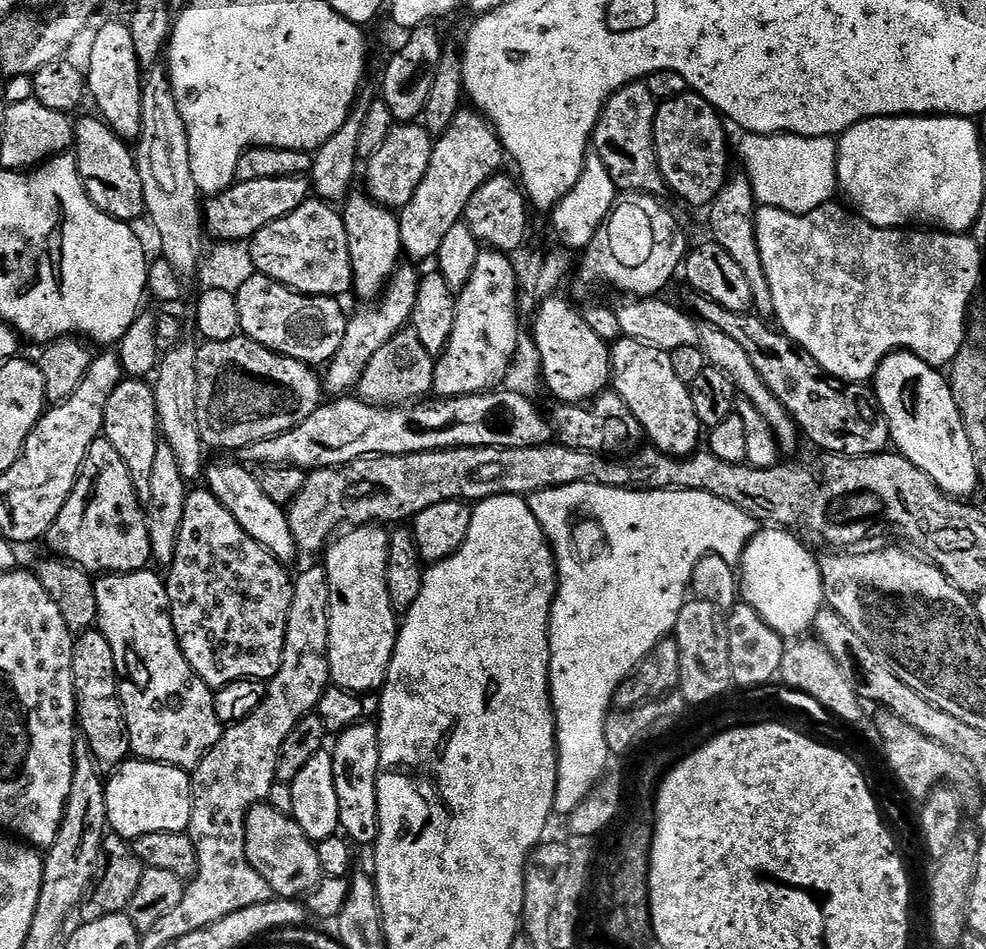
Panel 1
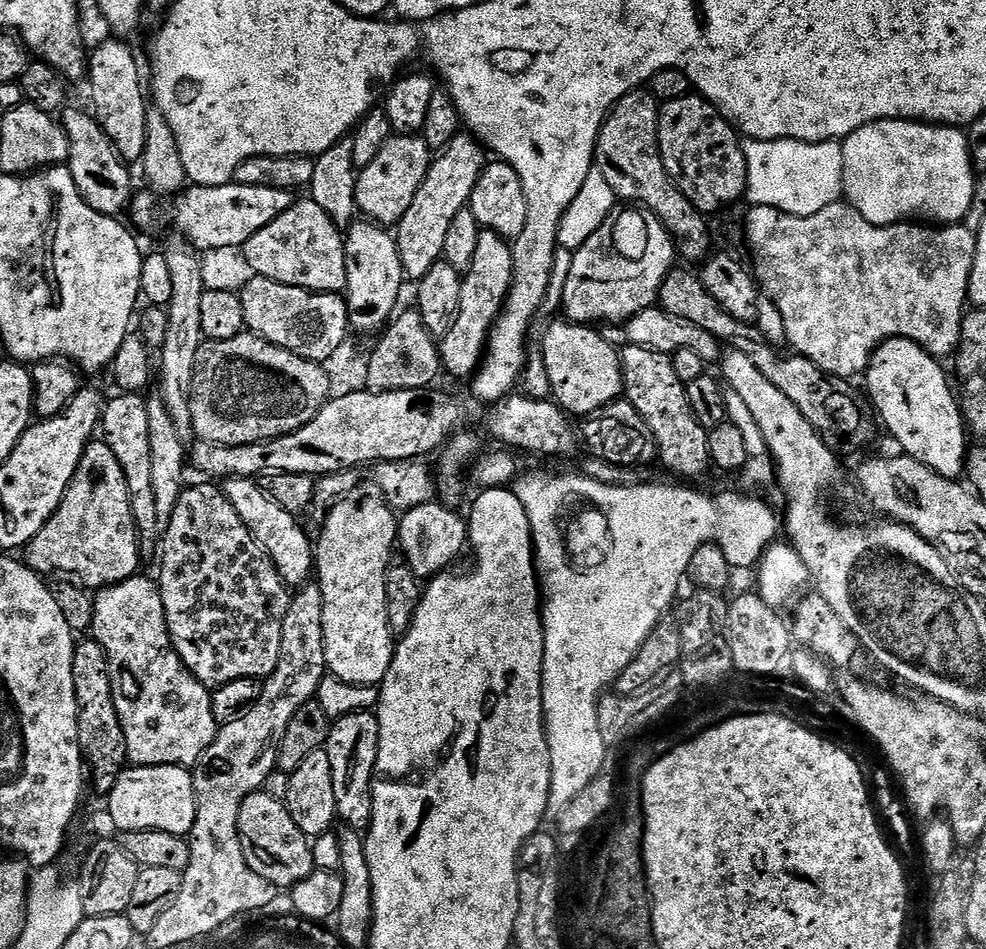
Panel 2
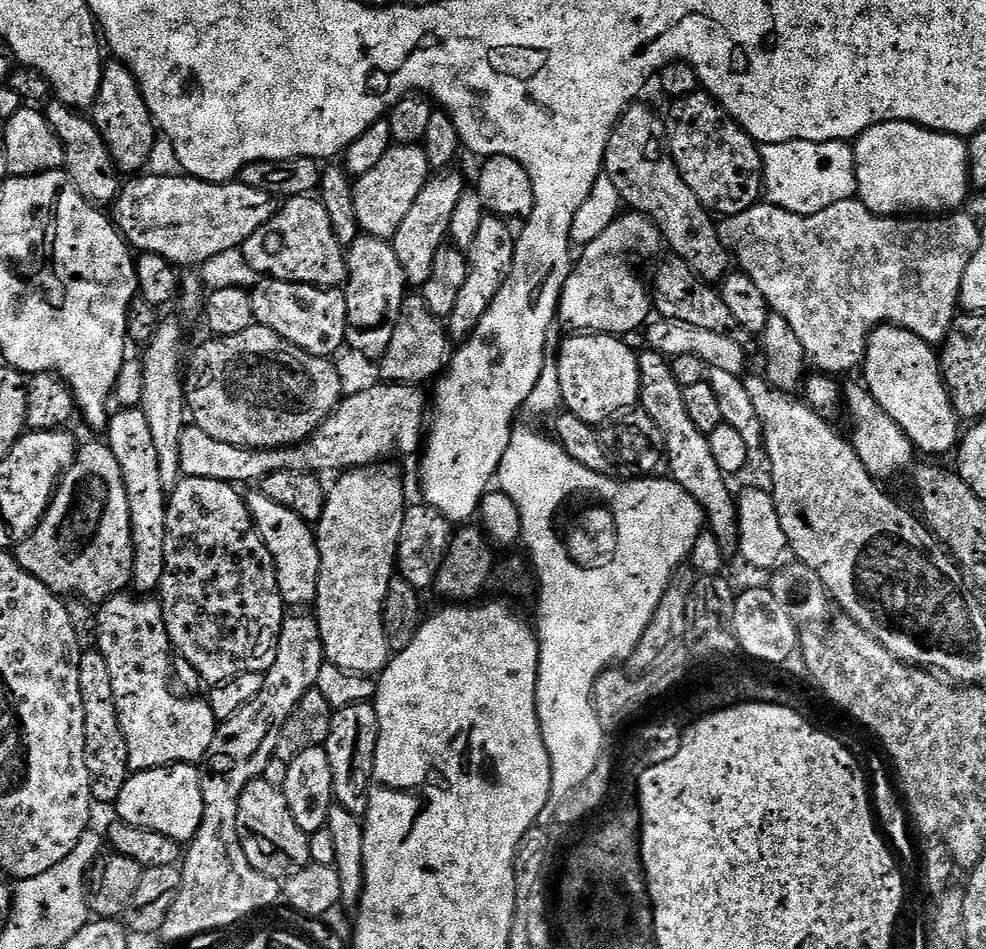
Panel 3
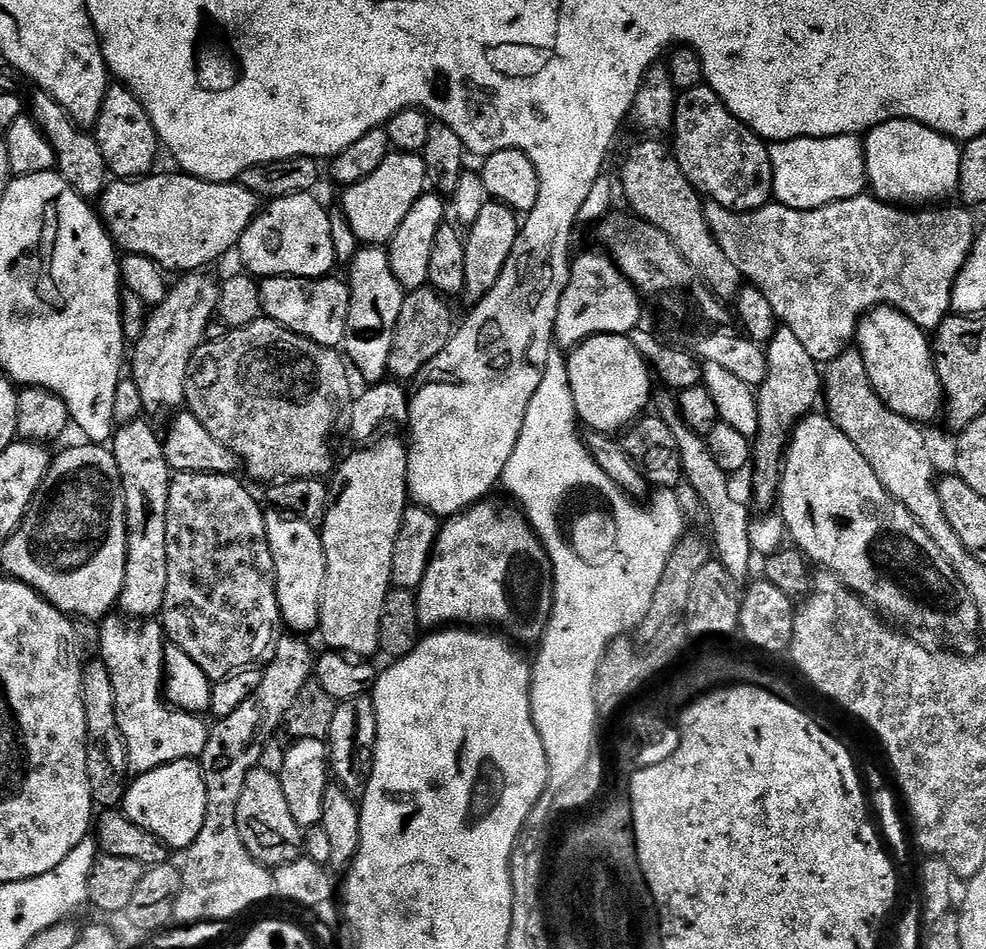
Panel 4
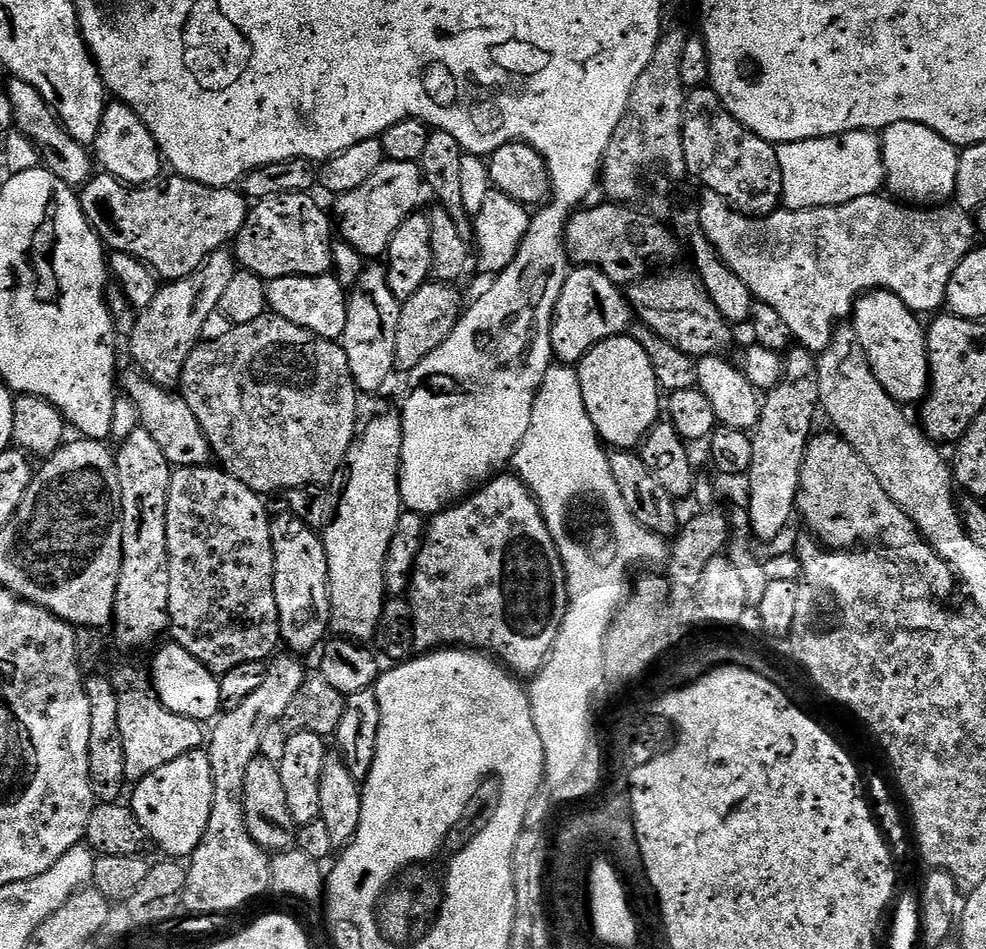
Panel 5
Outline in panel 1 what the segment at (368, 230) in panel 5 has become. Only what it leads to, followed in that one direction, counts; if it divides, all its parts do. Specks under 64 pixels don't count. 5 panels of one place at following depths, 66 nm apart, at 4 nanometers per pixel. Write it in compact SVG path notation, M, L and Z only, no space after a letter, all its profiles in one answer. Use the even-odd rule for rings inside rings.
M423 123L396 124L386 142L382 142L382 150L367 161L367 195L383 208L399 210L406 207L410 198L414 198L414 190L418 190L422 178L426 178L433 143L434 138L424 129Z

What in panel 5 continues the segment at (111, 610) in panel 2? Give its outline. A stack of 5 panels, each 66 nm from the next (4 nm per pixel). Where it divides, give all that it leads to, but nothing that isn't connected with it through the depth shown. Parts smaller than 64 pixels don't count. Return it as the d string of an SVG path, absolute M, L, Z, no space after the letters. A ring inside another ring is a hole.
M124 664L117 672L113 671L111 677L118 698L118 730L122 734L122 750L126 758L125 781L138 782L154 774L158 766L166 766L166 762L174 762L174 758L182 758L182 754L197 751L205 743L205 729L197 720L182 718L182 714L174 714L166 710L166 706L162 706L162 702L156 696L156 689L152 687L149 673L145 669L143 672L136 664Z

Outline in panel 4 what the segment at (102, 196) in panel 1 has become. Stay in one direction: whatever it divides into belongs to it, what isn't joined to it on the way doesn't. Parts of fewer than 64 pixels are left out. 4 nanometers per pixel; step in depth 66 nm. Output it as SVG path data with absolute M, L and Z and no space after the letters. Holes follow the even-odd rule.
M39 90L33 91L33 93L32 104L30 100L30 115L42 130L42 134L46 134L50 146L54 146L55 171L60 173L64 181L78 195L85 198L99 197L110 183L110 173L106 166L106 158L102 158L102 150L98 146L95 135L75 124L70 118L70 114L66 114L66 110L62 110L62 106L58 106L58 102L54 102L54 98L50 98L50 94Z

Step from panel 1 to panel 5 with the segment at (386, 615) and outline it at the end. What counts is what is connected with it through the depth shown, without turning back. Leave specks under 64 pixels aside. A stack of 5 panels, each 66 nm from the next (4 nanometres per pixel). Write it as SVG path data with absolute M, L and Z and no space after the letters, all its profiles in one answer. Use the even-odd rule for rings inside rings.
M376 416L368 425L359 429L350 450L340 467L339 479L345 480L344 493L334 508L332 521L323 529L322 539L328 559L328 593L332 607L331 631L337 637L368 642L376 635L378 618L382 618L384 591L384 563L386 550L390 550L390 538L398 526L402 511L400 503L400 459L402 458L402 422L400 416Z

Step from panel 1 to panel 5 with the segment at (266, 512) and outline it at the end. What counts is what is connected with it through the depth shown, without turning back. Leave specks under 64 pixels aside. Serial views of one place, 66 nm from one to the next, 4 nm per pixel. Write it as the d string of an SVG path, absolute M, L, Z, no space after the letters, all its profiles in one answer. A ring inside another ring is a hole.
M283 514L271 521L274 594L278 602L280 639L296 654L315 653L325 643L332 623L328 593L328 559L321 533L297 516ZM325 635L325 636L324 636ZM317 647L317 648L316 648ZM316 648L316 649L315 649Z

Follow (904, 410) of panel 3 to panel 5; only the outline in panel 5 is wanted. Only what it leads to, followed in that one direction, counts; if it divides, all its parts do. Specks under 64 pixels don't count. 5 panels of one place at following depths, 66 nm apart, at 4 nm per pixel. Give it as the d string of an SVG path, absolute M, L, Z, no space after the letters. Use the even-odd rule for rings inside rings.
M883 290L863 293L850 317L850 326L858 334L862 350L866 350L874 378L882 382L886 394L901 406L919 405L928 395L928 338L925 325L920 325L920 320L921 317L911 312L902 298Z

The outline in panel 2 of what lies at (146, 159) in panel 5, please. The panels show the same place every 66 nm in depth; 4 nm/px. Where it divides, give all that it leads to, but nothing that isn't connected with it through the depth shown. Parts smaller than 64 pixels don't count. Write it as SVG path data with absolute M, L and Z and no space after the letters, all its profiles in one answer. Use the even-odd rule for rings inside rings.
M123 39L104 40L95 49L91 49L88 71L86 73L87 83L92 83L92 105L90 111L96 120L106 130L106 138L114 142L114 150L126 162L143 161L146 150L146 118L150 111L150 100L146 95L146 84L140 81L140 64L136 61L136 56L132 53L132 48L128 44L123 44Z

